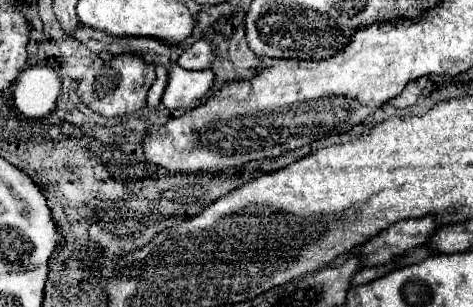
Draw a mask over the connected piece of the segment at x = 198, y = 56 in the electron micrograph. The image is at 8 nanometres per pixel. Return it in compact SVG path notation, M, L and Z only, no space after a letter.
M198 40L194 46L190 46L186 52L180 54L178 64L186 70L204 70L210 68L214 60L214 52L206 40Z

